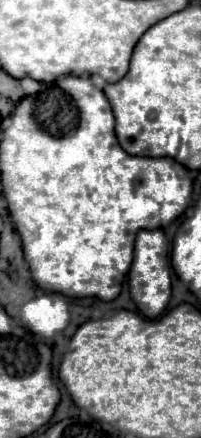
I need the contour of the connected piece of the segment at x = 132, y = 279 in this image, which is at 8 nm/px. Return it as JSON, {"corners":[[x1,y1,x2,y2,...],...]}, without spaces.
{"corners":[[141,230,135,240,135,258,129,270,129,292,139,312,147,318,157,318,171,296,171,280,169,280,169,244,161,230]]}

